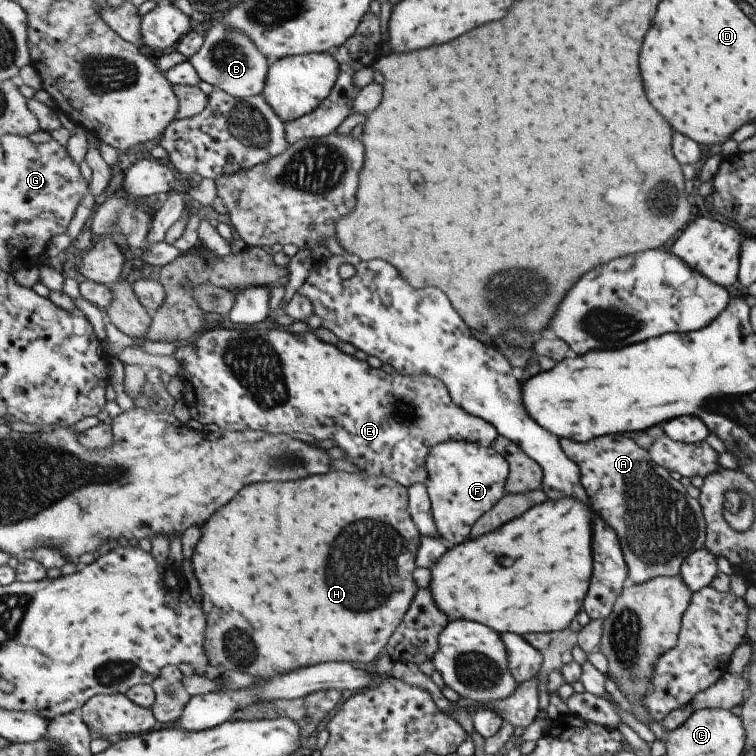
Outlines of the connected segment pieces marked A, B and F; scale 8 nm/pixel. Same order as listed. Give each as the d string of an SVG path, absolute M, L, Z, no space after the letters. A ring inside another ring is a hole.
M605 436L595 438L593 442L573 442L563 438L561 446L580 467L591 508L599 518L605 518L609 526L620 539L623 555L628 569L628 584L641 584L656 576L673 576L680 572L680 564L694 550L704 546L705 523L697 499L692 499L685 492L685 487L669 475L669 471L656 465L648 451L639 447L629 436Z
M221 22L210 28L201 50L189 60L203 81L211 84L214 89L224 90L232 97L249 99L264 93L270 69L266 55L257 48L249 35L233 31Z
M453 439L433 446L428 454L426 467L428 479L425 483L432 502L435 524L442 538L450 546L460 545L462 542L469 540L473 525L507 494L508 476L512 472L508 459L494 445L486 447L478 442L466 441L465 439Z

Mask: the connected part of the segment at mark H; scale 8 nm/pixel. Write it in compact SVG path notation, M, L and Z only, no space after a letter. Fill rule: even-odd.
M331 471L293 482L253 483L244 486L232 501L222 506L200 529L202 537L196 546L191 567L200 586L201 606L208 619L204 642L206 655L209 666L216 668L220 674L225 671L243 671L258 677L277 677L328 662L354 663L371 668L385 653L389 639L404 621L418 591L413 571L418 567L416 558L422 534L410 513L408 488L385 475L376 477L365 472ZM281 508L297 516L275 516L277 510L281 512Z

